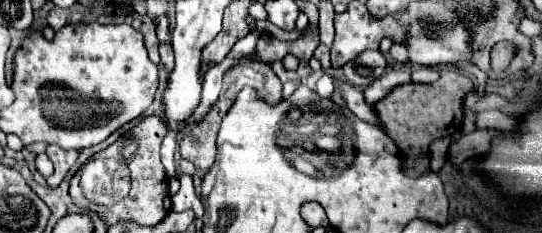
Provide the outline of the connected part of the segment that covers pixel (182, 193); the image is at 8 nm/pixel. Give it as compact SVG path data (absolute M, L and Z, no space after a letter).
M180 173L180 191L172 197L172 209L180 209L180 203L184 203L188 209L192 209L196 213L196 217L202 217L204 215L204 207L202 207L202 201L198 199L194 187L192 187L192 177L186 175L186 173Z

